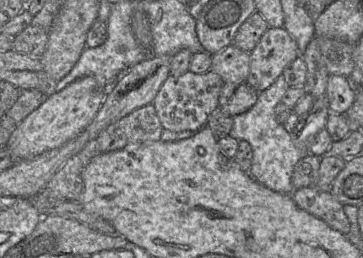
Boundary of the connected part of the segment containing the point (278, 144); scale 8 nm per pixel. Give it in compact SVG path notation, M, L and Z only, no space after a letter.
M281 74L269 88L259 92L257 102L251 109L233 117L233 127L229 133L231 137L245 140L251 145L252 163L248 171L250 176L265 187L282 194L293 193L291 177L294 167L301 158L309 154L298 147L292 134L275 117L275 107L281 102L288 87L284 75Z

